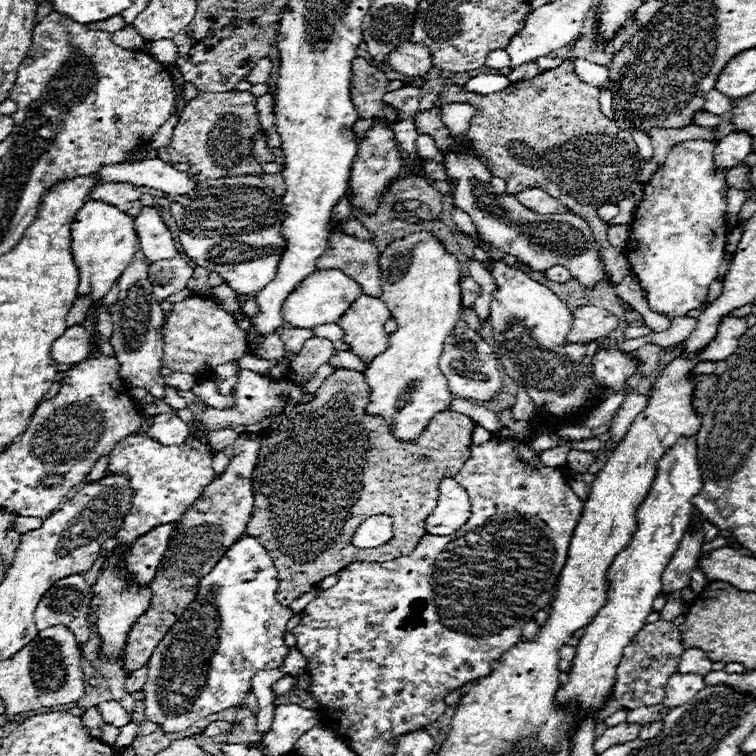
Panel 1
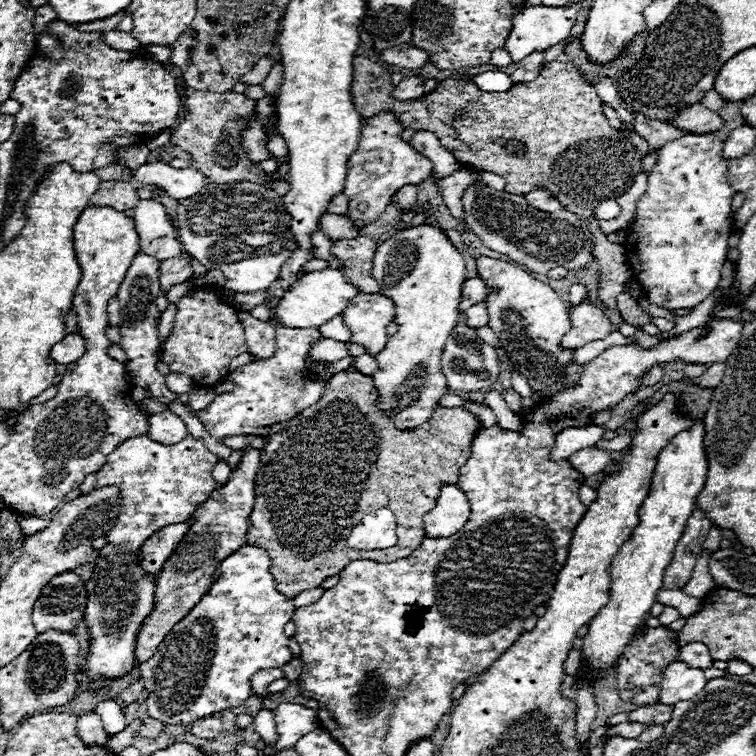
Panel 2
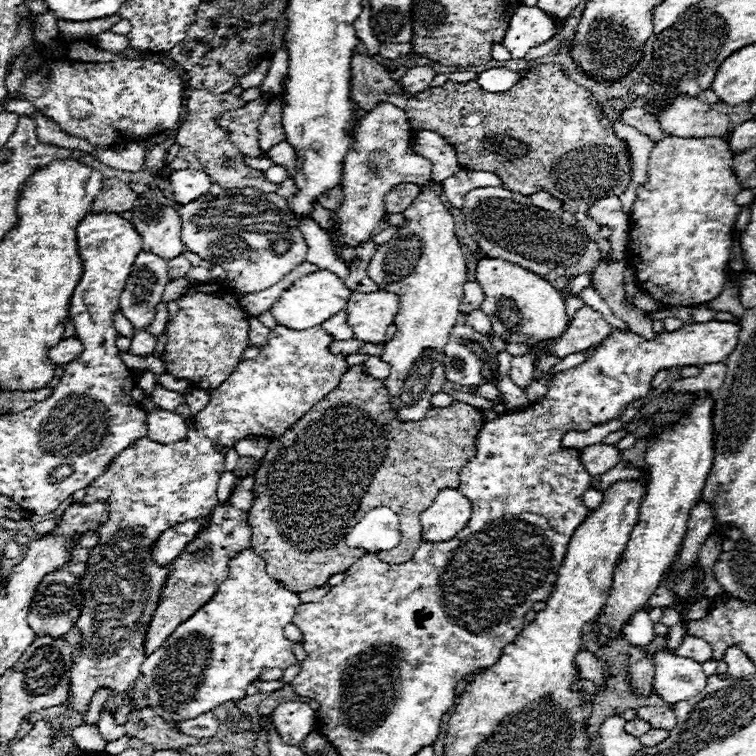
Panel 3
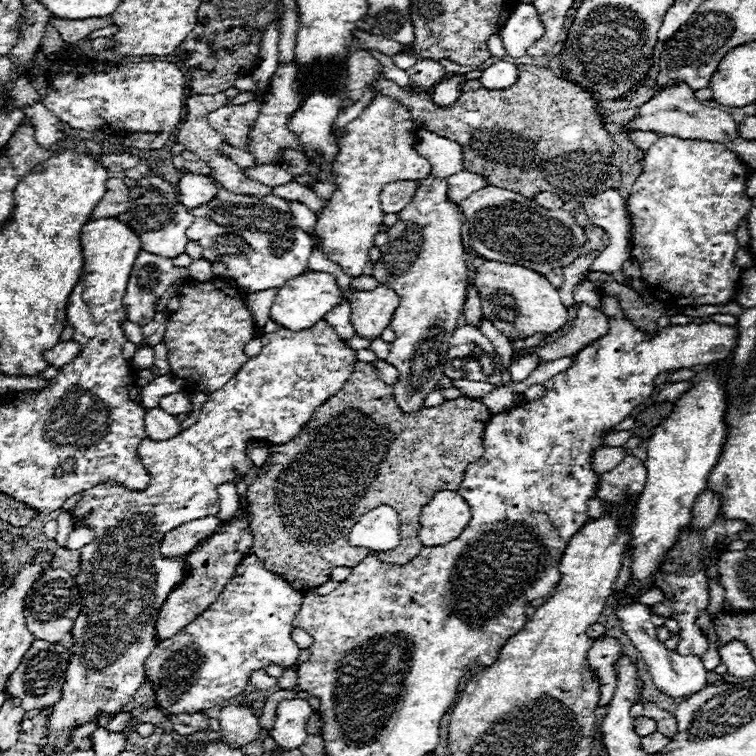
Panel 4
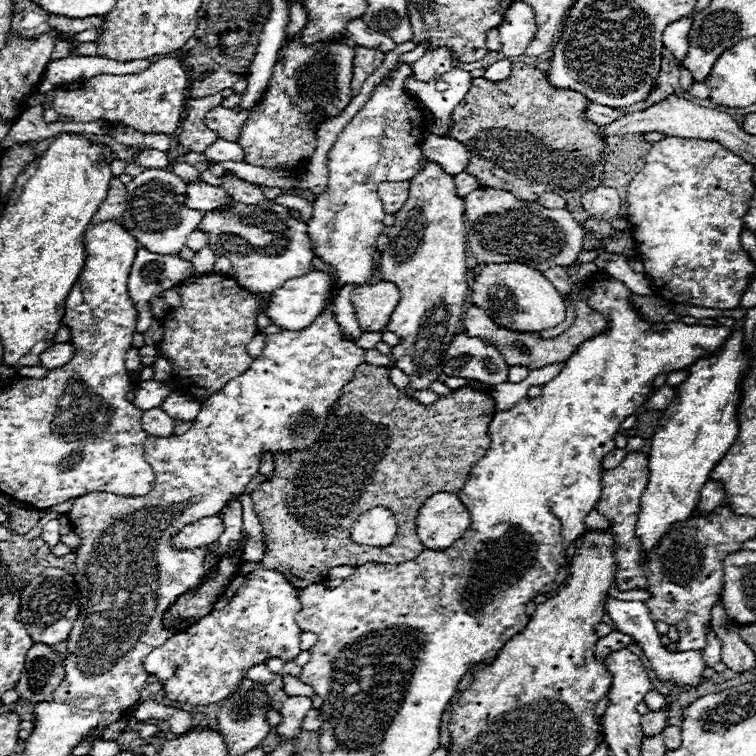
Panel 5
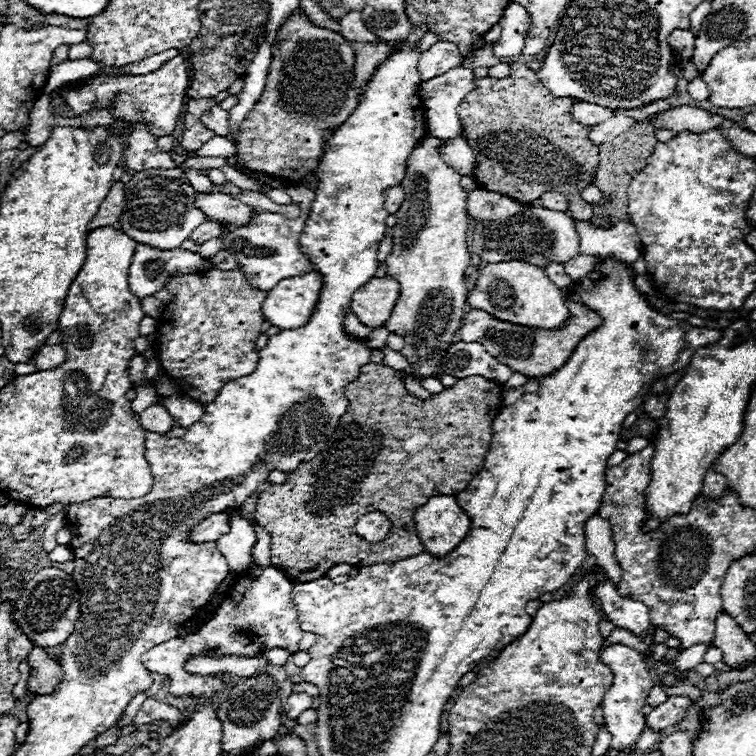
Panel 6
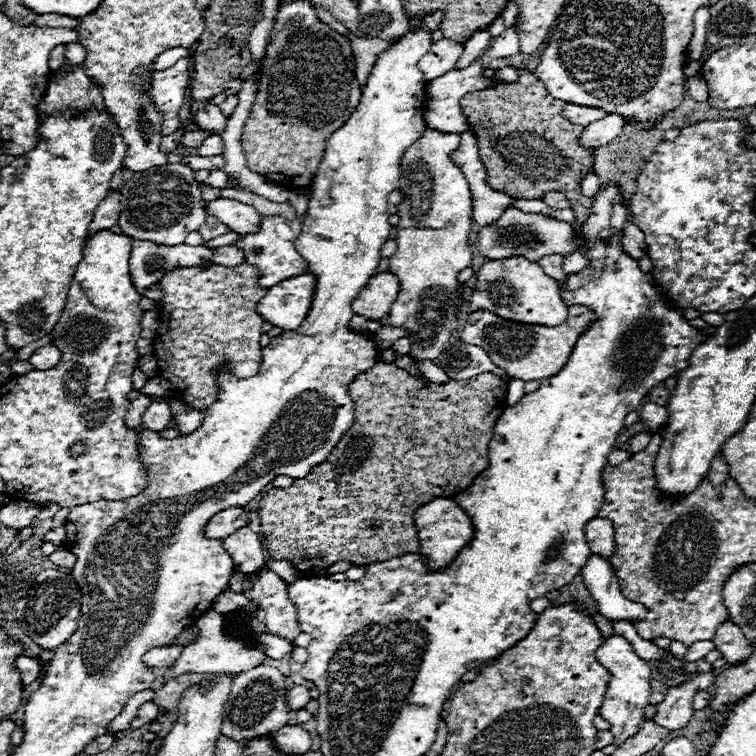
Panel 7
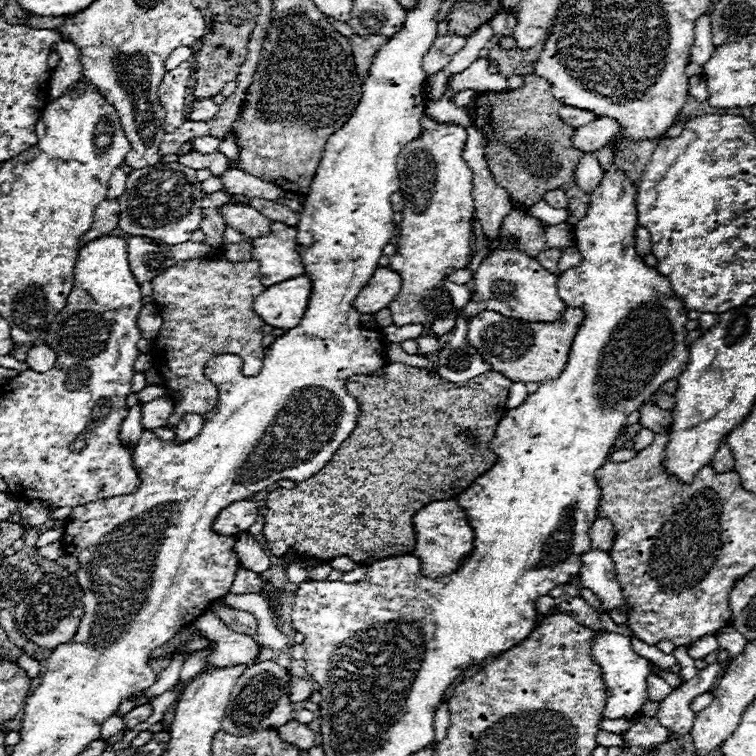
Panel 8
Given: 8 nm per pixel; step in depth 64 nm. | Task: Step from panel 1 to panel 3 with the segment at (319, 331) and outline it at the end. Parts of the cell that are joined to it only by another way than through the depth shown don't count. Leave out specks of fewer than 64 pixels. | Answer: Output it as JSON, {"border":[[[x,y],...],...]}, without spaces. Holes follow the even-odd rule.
{"border":[[[340,310],[332,318],[328,318],[322,324],[322,328],[328,330],[328,332],[332,332],[332,336],[336,336],[336,340],[348,340],[348,338],[352,338],[352,328],[346,322],[346,310]]]}

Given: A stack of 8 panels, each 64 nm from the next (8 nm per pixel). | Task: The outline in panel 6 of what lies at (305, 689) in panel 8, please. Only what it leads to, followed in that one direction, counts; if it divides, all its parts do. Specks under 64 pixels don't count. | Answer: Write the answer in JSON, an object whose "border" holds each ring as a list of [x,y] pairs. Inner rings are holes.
{"border":[[[292,692],[288,702],[284,704],[284,714],[288,718],[296,718],[300,712],[308,710],[312,706],[312,698],[306,692]]]}

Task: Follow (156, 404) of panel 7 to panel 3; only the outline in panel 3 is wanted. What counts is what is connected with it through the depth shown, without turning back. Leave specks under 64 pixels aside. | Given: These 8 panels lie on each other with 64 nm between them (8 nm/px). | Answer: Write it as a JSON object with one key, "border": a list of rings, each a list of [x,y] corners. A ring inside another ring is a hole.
{"border":[[[166,410],[148,412],[146,424],[148,424],[148,438],[162,442],[162,444],[180,440],[180,436],[184,436],[184,432],[188,430],[188,426],[184,424],[184,420],[178,414],[166,412]]]}

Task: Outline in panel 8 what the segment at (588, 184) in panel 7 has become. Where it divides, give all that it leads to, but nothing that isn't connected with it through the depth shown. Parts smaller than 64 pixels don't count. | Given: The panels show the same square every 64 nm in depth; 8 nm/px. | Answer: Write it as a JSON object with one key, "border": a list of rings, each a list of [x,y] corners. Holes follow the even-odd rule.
{"border":[[[584,154],[580,158],[580,162],[576,164],[576,170],[574,170],[574,180],[576,180],[576,186],[580,190],[584,190],[586,194],[590,194],[598,188],[600,180],[602,180],[602,170],[600,170],[594,154]]]}

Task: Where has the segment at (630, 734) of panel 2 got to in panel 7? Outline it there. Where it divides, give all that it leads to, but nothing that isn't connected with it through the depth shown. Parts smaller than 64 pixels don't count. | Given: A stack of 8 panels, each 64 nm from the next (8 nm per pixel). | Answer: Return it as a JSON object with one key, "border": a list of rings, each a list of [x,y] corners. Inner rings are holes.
{"border":[[[714,670],[700,672],[692,680],[668,690],[666,698],[656,706],[656,716],[652,718],[658,726],[668,730],[680,730],[692,720],[692,700],[698,690],[708,690],[714,682]]]}

